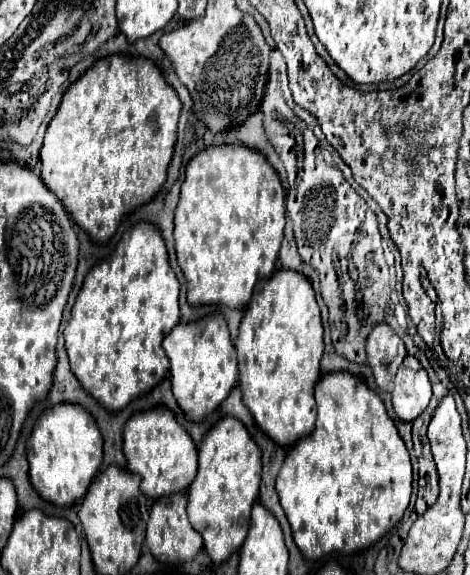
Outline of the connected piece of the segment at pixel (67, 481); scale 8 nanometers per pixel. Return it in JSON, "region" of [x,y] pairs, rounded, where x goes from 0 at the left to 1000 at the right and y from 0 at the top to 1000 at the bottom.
{"region":[[[126,701],[121,708],[91,715],[57,763],[62,833],[79,857],[117,878],[155,878],[172,871],[215,809],[215,798],[219,760],[211,743],[189,715],[155,701]]]}

